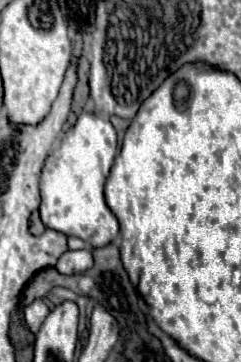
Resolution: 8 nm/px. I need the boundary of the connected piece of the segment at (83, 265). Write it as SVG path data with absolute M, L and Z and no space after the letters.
M79 249L79 251L65 251L65 255L61 255L61 259L57 261L55 269L59 273L65 275L73 275L73 273L83 273L89 267L93 267L93 253L89 249Z

